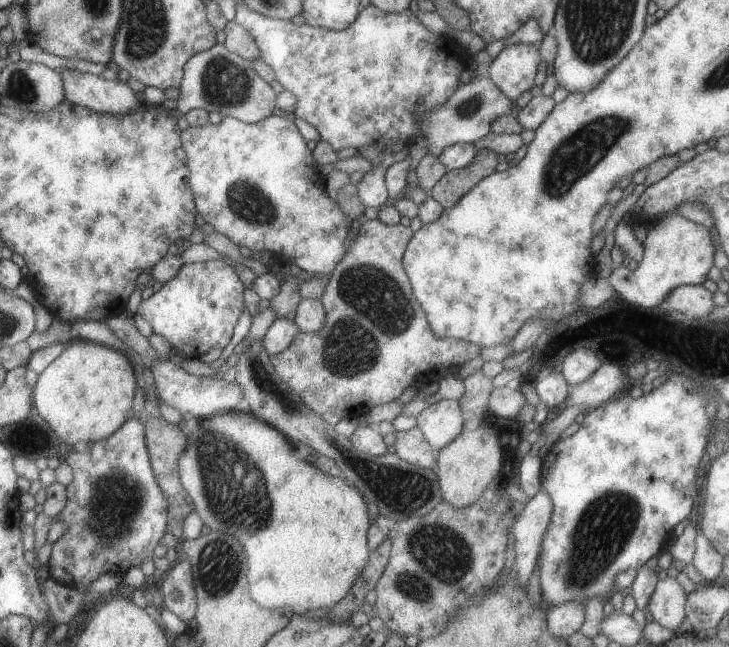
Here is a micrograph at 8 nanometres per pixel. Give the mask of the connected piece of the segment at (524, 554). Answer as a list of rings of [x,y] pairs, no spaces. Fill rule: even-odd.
[[[541,488],[517,515],[510,532],[515,536],[514,569],[517,572],[517,581],[523,585],[528,584],[528,578],[536,568],[542,541],[549,529],[553,515],[550,495]]]

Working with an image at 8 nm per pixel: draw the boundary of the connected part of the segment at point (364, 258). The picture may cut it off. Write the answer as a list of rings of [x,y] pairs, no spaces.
[[[379,218],[364,219],[345,257],[331,272],[325,286],[321,301],[327,321],[322,330],[315,333],[299,332],[290,347],[270,356],[272,366],[285,384],[331,425],[338,424],[343,418],[364,415],[375,406],[398,400],[403,390],[416,382],[422,387],[426,383],[440,381],[449,374],[457,375],[462,365],[478,356],[482,349],[462,339],[438,338],[430,330],[403,263],[407,244],[413,234],[410,226],[401,223],[387,225]]]

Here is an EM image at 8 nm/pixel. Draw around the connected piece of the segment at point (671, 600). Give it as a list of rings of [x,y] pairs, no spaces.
[[[666,577],[659,580],[656,590],[650,595],[648,608],[654,621],[671,630],[678,629],[678,626],[687,618],[685,604],[688,595],[676,578]]]

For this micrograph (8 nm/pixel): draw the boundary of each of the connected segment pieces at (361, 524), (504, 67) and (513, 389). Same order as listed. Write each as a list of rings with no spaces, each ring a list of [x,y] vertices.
[[[228,411],[204,417],[199,420],[199,430],[187,439],[186,450],[178,463],[182,486],[206,526],[242,542],[248,554],[247,579],[251,597],[270,610],[303,612],[339,603],[364,570],[372,551],[368,544],[367,532],[371,524],[364,495],[343,477],[333,477],[294,456],[292,452],[296,448],[291,440],[252,412]]]
[[[526,43],[506,45],[493,62],[488,72],[509,99],[515,101],[523,92],[535,85],[535,76],[540,66],[539,47]]]
[[[513,384],[494,387],[489,396],[488,411],[497,418],[514,419],[522,406],[529,402],[530,399]]]

